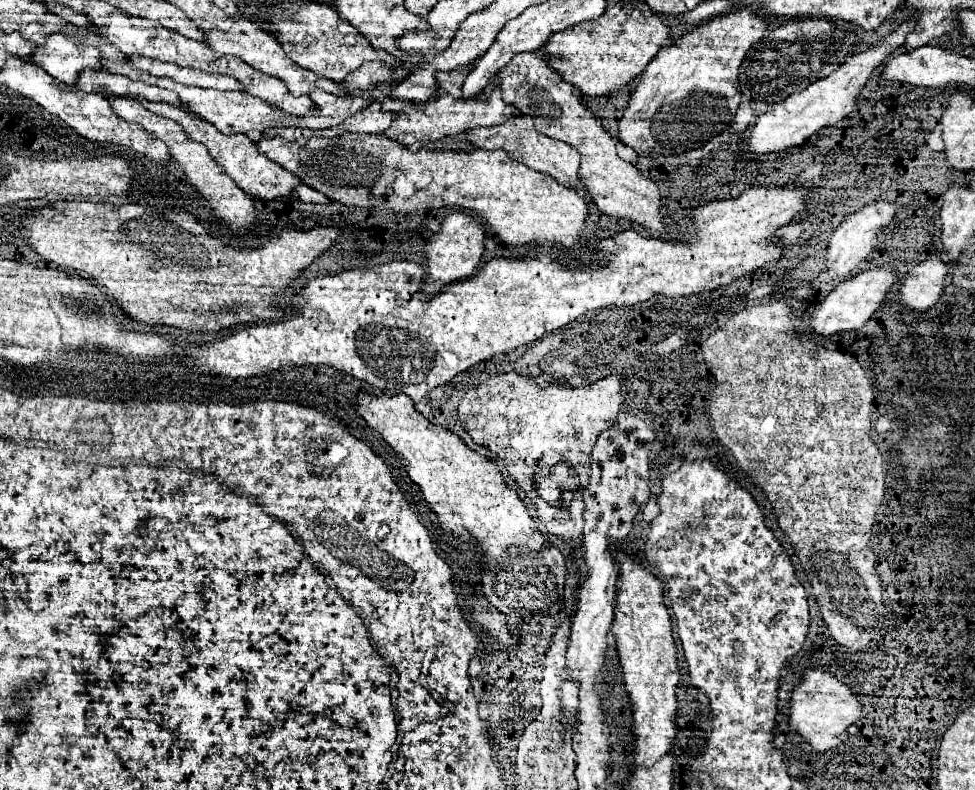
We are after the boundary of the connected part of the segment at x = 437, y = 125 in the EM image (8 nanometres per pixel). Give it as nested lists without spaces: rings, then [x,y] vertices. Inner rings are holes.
[[[493,85],[489,95],[481,93],[479,97],[473,97],[471,101],[455,99],[451,95],[441,95],[439,99],[427,101],[427,103],[405,103],[405,101],[389,99],[381,89],[373,89],[373,91],[359,93],[359,95],[363,95],[365,99],[371,99],[371,101],[381,101],[383,111],[393,111],[395,113],[393,127],[389,127],[385,131],[385,137],[397,139],[407,147],[413,145],[415,141],[419,141],[419,143],[435,141],[435,139],[441,139],[441,137],[447,137],[447,135],[455,135],[455,133],[473,129],[477,125],[499,125],[501,121],[507,121],[509,117],[521,115],[519,109],[515,109],[513,105],[507,105],[501,99],[501,87],[499,85]],[[395,125],[397,125],[397,129],[395,129]]]

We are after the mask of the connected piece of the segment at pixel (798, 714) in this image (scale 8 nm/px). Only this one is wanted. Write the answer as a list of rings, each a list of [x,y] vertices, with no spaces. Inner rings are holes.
[[[807,669],[801,675],[801,683],[793,689],[789,701],[789,723],[797,729],[797,733],[809,741],[815,751],[827,751],[841,743],[841,735],[861,717],[861,703],[857,695],[835,679],[831,673],[819,669]]]

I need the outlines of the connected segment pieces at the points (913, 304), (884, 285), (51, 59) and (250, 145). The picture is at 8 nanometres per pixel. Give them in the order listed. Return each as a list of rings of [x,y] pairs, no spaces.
[[[925,259],[905,275],[895,297],[901,305],[909,305],[911,309],[929,309],[929,305],[939,299],[945,277],[947,265],[941,259]]]
[[[877,267],[873,271],[857,273],[855,277],[841,281],[813,311],[811,315],[811,327],[819,335],[833,335],[839,331],[851,331],[859,329],[867,323],[867,319],[875,313],[875,309],[885,301],[887,291],[891,285],[897,283],[897,273],[891,267]]]
[[[53,33],[41,47],[37,47],[37,51],[31,55],[31,61],[43,67],[57,81],[75,83],[81,69],[101,69],[99,57],[99,49],[79,47],[73,41],[65,39],[61,33]]]
[[[135,97],[135,99],[139,99],[149,111],[177,121],[191,139],[203,143],[207,147],[207,151],[211,153],[211,157],[215,159],[215,163],[223,169],[223,173],[227,173],[235,181],[235,185],[241,187],[245,193],[249,193],[257,199],[273,201],[277,197],[291,195],[295,191],[295,187],[301,185],[301,181],[299,181],[299,177],[295,177],[295,173],[289,173],[279,163],[271,161],[265,153],[259,153],[257,145],[247,135],[223,135],[223,133],[219,133],[219,129],[215,129],[215,125],[211,125],[203,119],[191,117],[191,113],[187,113],[179,107],[173,107],[173,105],[167,105],[167,103],[149,103],[149,101],[143,101],[141,97]]]

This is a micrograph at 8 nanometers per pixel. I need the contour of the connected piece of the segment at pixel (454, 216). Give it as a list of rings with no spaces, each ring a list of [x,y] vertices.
[[[455,211],[443,219],[441,231],[433,235],[431,243],[427,245],[427,261],[435,261],[439,267],[429,267],[427,265],[427,283],[437,283],[437,285],[449,285],[455,281],[463,281],[471,275],[475,275],[483,251],[485,251],[485,227],[479,223],[477,217],[465,213],[465,211]]]

